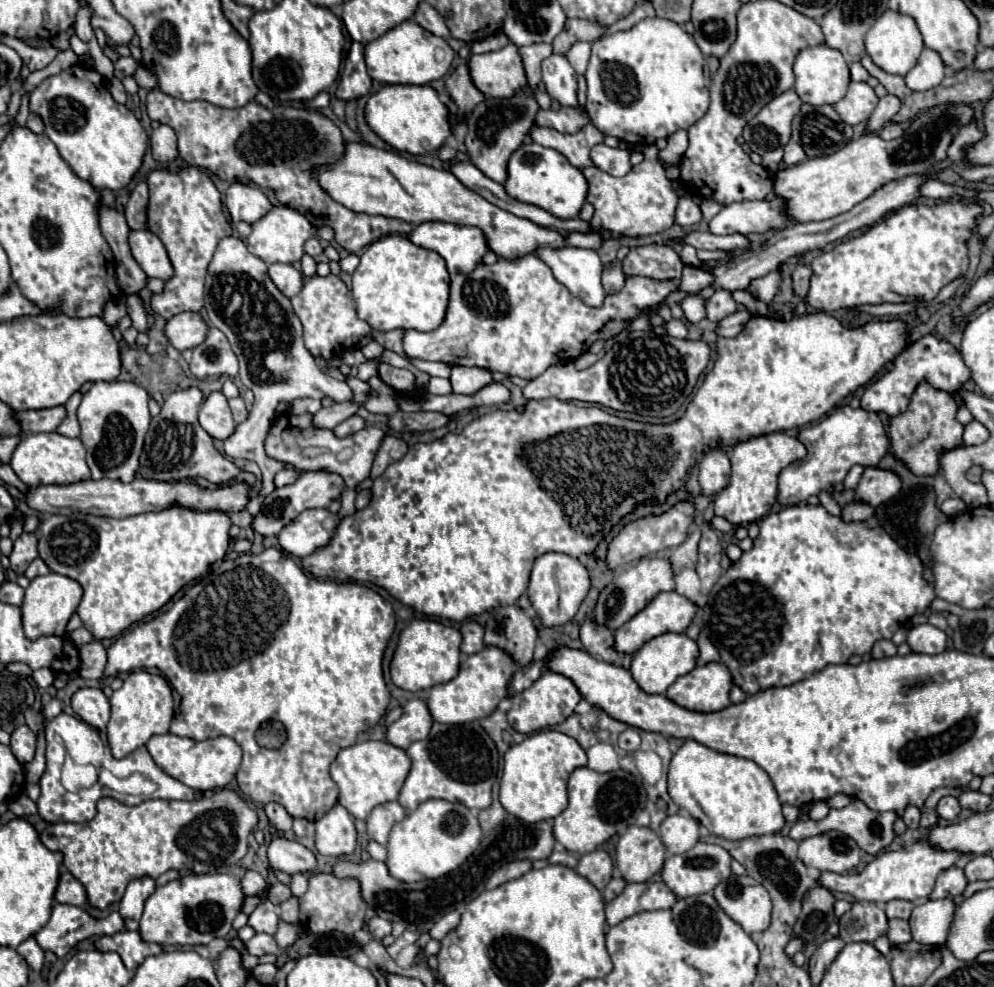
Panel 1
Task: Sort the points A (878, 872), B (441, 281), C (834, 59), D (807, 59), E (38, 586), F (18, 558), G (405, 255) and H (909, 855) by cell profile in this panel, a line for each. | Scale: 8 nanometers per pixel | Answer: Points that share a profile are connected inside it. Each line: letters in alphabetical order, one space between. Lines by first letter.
A H
B G
C D
E
F

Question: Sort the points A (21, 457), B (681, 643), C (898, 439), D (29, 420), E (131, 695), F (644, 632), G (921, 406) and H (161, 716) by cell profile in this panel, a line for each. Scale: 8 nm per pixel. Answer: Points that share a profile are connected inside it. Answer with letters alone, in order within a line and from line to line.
A
B
C G
D
E H
F

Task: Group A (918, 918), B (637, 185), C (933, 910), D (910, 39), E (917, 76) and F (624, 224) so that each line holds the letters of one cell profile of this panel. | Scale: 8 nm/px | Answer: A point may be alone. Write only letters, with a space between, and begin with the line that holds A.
A C
B F
D
E

